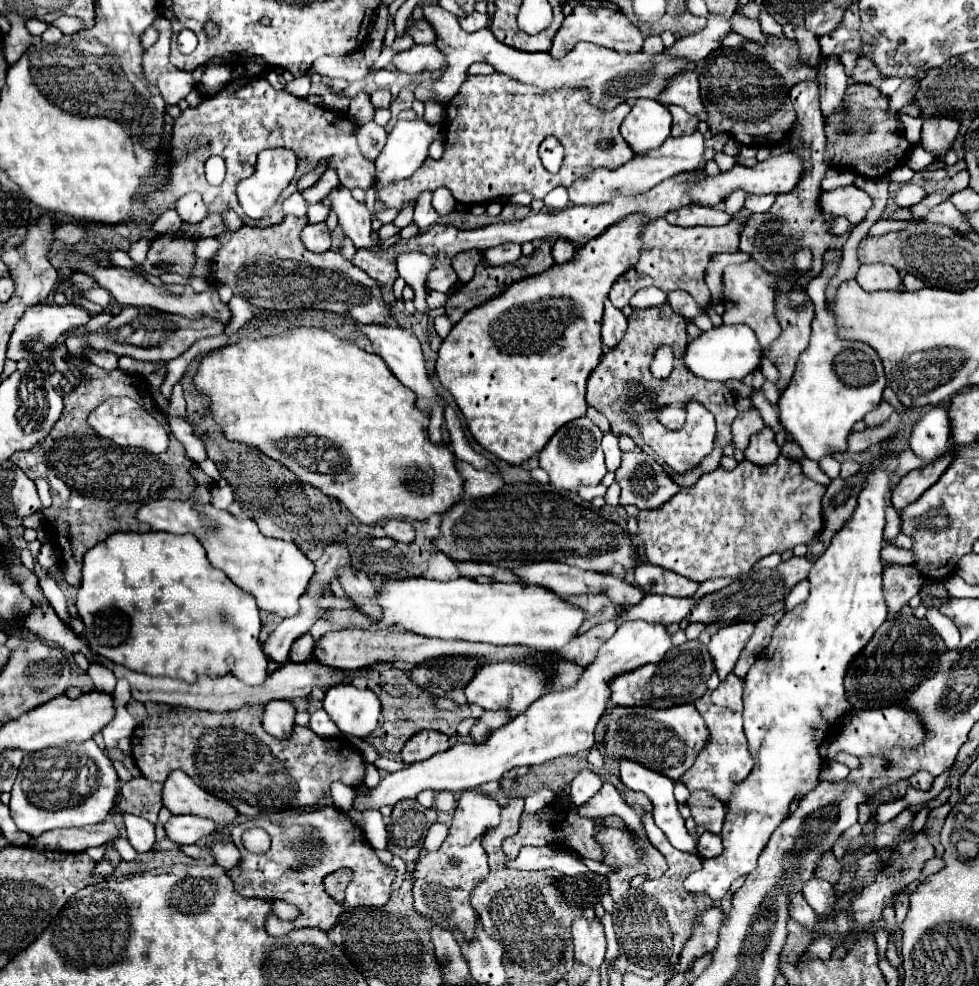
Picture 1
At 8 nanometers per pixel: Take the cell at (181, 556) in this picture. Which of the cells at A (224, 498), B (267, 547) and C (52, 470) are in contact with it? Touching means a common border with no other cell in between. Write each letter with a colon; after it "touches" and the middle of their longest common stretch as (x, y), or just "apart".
A: apart
B: touches (212, 564)
C: touches (99, 543)

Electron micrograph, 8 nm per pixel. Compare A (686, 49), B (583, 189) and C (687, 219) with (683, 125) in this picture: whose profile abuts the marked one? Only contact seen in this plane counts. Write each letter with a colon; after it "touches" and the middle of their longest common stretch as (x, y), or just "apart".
A: apart
B: touches (682, 134)
C: apart

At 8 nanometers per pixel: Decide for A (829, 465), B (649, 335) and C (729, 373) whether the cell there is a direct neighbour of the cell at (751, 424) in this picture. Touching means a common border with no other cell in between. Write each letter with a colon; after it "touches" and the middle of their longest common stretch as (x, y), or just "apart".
A: apart
B: touches (731, 429)
C: apart

